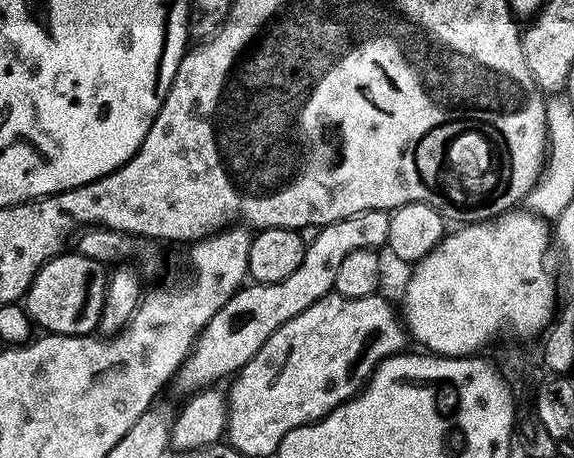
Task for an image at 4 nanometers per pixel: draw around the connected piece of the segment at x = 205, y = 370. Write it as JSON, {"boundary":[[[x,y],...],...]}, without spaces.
{"boundary":[[[371,209],[320,228],[316,240],[306,246],[303,265],[278,283],[250,282],[231,296],[227,305],[211,317],[211,321],[197,336],[197,342],[175,376],[175,384],[184,393],[193,393],[198,389],[209,389],[220,379],[228,380],[236,376],[259,349],[291,317],[299,317],[307,305],[315,305],[324,295],[330,294],[335,285],[335,273],[339,265],[347,258],[347,253],[355,249],[381,249],[389,241],[390,212]]]}

